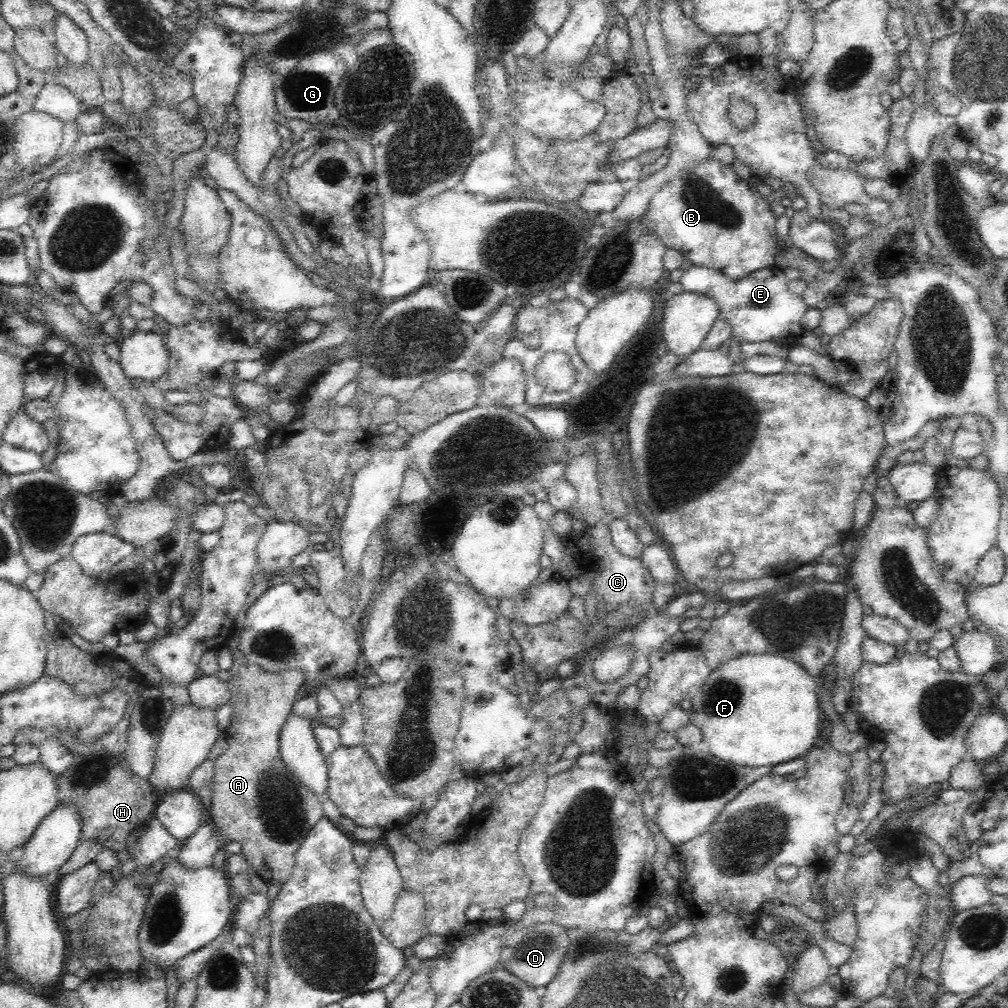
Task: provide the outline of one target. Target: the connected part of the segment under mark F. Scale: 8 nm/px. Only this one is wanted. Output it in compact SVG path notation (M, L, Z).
M746 653L727 660L709 674L709 677L703 682L701 691L692 698L689 711L690 721L702 731L703 747L718 759L736 762L742 766L776 766L780 762L788 762L799 757L808 758L809 753L814 748L814 742L819 737L820 723L824 720L822 711L818 707L820 706L819 693L816 690L818 690L818 684L816 684L815 676L810 676L810 673L806 672L802 665L792 662L792 660L786 660L786 657L774 656L774 654L770 656L770 654L751 655Z

